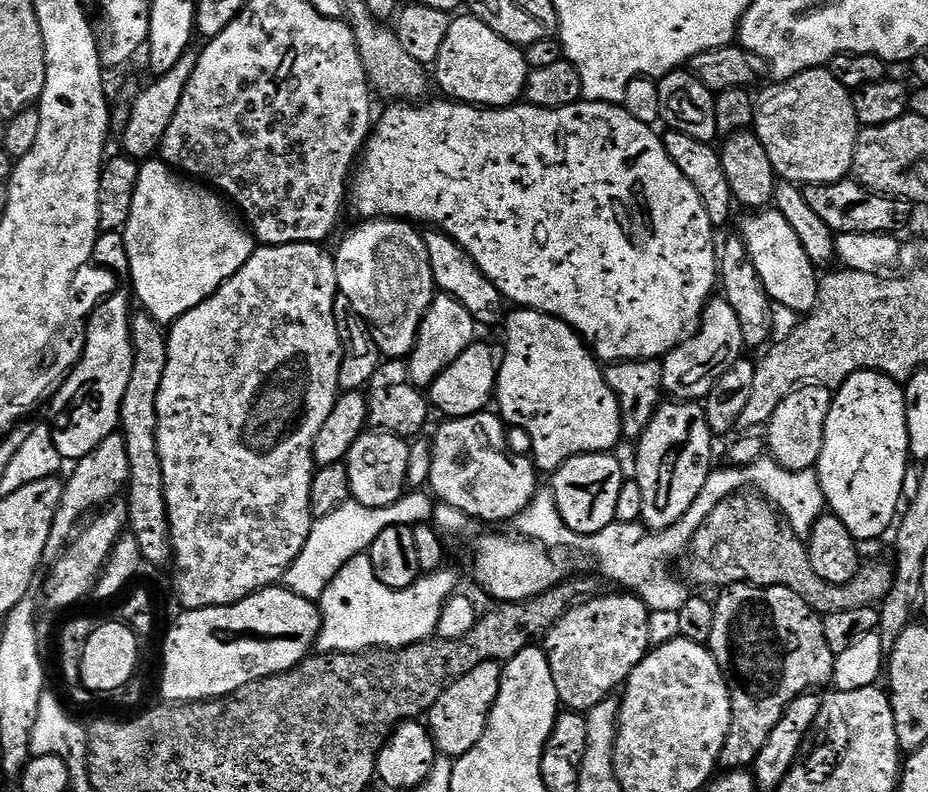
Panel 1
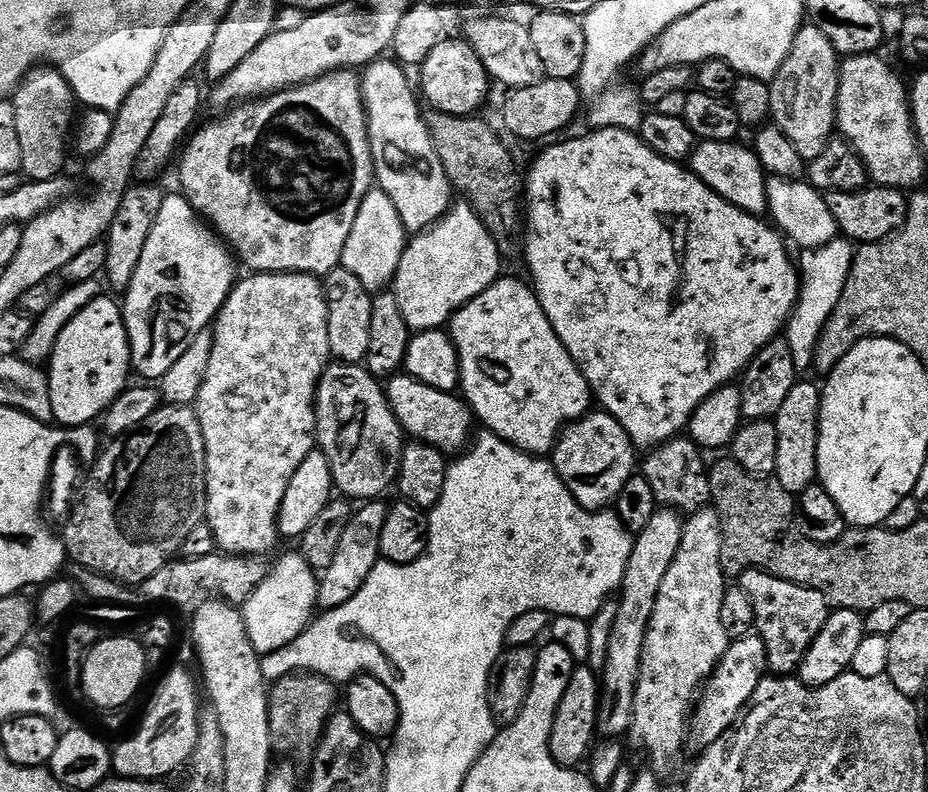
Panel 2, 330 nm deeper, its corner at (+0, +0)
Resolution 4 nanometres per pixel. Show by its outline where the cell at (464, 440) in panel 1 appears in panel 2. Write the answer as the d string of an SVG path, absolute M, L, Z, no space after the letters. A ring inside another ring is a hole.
M407 374L391 377L386 384L386 395L396 421L413 441L434 446L448 458L461 455L469 447L474 436L474 413L459 395L434 390L434 386L426 386Z

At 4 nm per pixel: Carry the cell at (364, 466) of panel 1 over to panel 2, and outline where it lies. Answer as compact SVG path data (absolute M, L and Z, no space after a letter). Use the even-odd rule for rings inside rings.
M343 362L329 363L324 369L320 387L316 393L316 438L319 451L326 454L332 467L332 483L345 497L356 502L375 501L383 497L388 487L397 483L400 463L406 447L406 433L400 427L381 381L372 376L367 367Z

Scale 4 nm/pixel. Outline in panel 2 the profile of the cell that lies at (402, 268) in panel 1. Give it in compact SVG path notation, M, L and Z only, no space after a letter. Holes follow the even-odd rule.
M370 191L358 210L358 218L354 218L354 230L350 238L346 238L342 266L350 270L350 274L354 274L354 278L358 278L358 282L362 282L368 292L379 294L395 281L396 271L402 262L402 254L409 239L409 233L394 202L390 202L384 192Z

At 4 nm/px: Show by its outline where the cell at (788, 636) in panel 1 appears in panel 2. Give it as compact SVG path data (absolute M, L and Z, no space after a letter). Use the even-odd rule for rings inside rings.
M758 568L741 574L738 584L748 591L754 602L755 631L766 646L769 669L777 677L791 677L799 669L806 650L810 650L814 638L828 621L830 605L827 596L816 588L803 588L801 584L772 576Z

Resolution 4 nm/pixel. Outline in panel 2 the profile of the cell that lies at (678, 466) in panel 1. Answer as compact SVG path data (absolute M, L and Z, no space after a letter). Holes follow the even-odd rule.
M661 507L654 518L650 518L646 530L639 532L632 541L630 562L618 592L618 618L614 620L614 630L610 632L608 657L602 669L600 713L596 719L596 731L601 737L620 738L623 732L625 735L631 729L644 639L654 614L658 590L662 590L662 578L666 578L666 570L670 570L670 562L674 562L674 554L678 554L683 529L681 513Z

